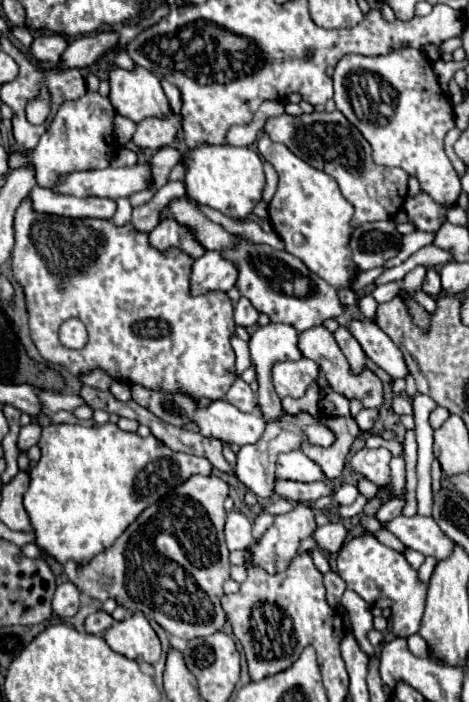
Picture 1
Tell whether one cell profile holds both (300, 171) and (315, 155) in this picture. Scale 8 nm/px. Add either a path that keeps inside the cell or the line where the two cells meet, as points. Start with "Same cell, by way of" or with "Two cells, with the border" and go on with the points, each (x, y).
Two cells, with the border (263, 132), (267, 133), (273, 142), (287, 146), (295, 156), (304, 160), (313, 168), (333, 176), (339, 183), (343, 196), (348, 201)

